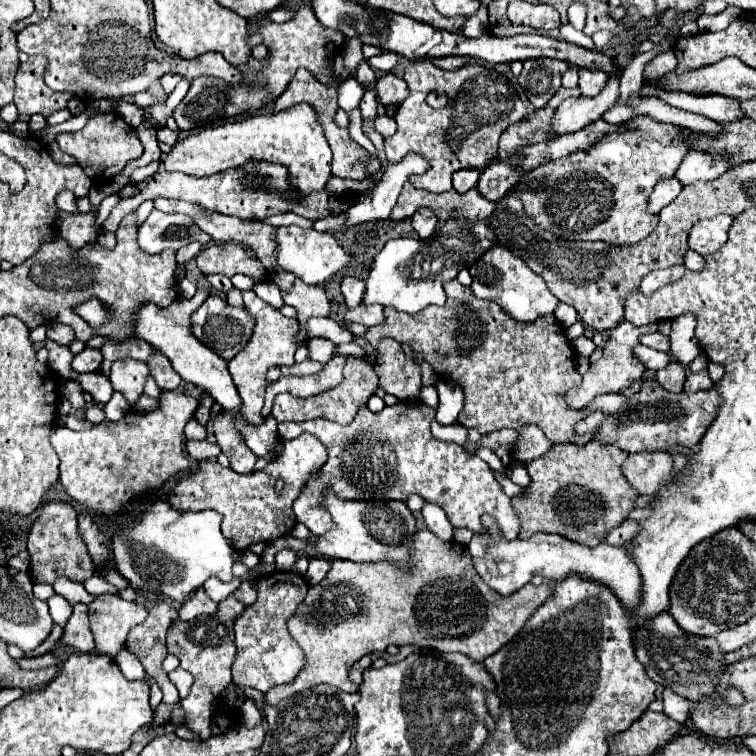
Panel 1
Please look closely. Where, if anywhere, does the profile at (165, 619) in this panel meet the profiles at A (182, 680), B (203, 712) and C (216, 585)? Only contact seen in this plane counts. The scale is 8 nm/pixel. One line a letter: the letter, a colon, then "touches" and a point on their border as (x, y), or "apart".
A: touches (175, 686)
B: touches (166, 637)
C: apart

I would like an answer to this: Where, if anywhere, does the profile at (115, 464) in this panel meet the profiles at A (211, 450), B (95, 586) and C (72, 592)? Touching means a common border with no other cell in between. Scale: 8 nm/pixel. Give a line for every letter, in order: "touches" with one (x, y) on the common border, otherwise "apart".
A: touches (186, 451)
B: apart
C: apart

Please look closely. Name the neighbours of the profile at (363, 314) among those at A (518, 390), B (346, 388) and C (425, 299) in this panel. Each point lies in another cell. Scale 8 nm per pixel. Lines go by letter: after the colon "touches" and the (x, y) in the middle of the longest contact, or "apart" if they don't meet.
A: touches (384, 319)
B: apart
C: touches (373, 303)

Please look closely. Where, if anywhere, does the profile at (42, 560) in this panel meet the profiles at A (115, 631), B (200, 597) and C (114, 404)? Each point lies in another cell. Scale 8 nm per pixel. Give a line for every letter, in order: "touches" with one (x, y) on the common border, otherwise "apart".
A: apart
B: apart
C: apart

